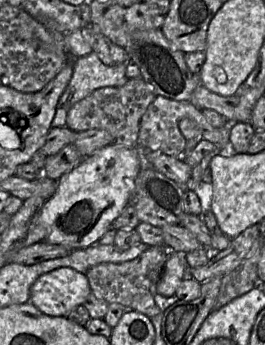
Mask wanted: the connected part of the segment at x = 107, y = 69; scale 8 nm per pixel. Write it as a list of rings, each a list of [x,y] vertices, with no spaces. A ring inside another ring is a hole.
[[[95,52],[75,58],[72,77],[59,99],[52,126],[66,126],[69,109],[95,90],[125,85],[129,80],[126,76],[126,65],[127,62],[113,66],[105,65]]]

